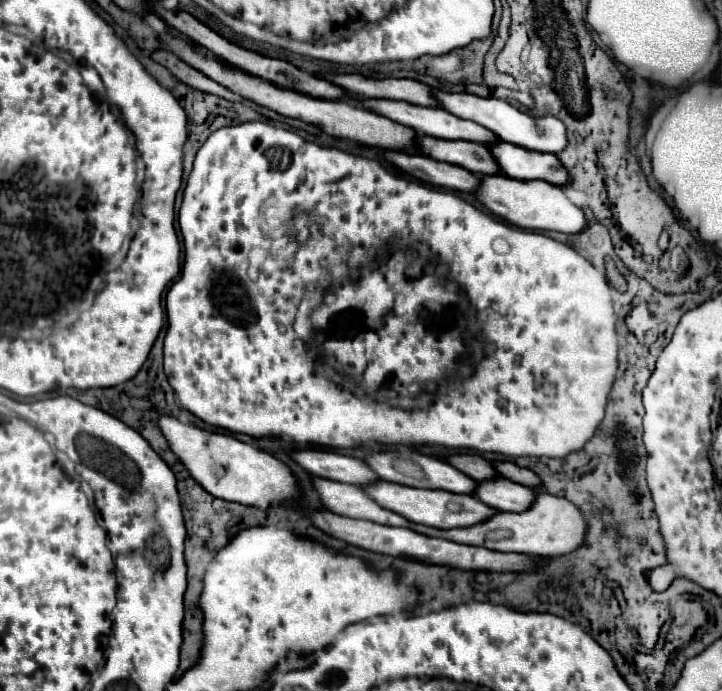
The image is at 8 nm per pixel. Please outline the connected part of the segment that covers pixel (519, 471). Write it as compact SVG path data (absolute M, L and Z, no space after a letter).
M495 462L495 466L497 466L497 470L501 470L501 476L509 478L511 482L517 482L517 484L523 484L529 488L543 488L541 478L533 470L519 468L513 462Z

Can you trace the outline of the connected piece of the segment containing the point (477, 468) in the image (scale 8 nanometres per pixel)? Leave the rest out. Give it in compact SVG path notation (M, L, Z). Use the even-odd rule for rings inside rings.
M469 454L451 456L449 464L457 466L457 470L469 474L473 480L479 480L479 482L499 478L499 472L495 470L495 466L491 462L487 462L487 460L483 460L481 456L469 456Z

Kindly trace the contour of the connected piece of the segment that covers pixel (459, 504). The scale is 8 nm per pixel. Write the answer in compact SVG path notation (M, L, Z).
M385 480L377 482L377 486L371 486L371 488L367 486L365 492L373 494L373 498L377 498L377 502L383 508L397 512L415 524L425 524L425 526L433 526L433 528L441 528L441 530L475 526L475 524L489 520L493 514L499 514L495 508L483 504L475 496L449 494L443 490L417 490L417 488L409 488L409 486L401 486L401 484L393 484L393 482L385 482Z

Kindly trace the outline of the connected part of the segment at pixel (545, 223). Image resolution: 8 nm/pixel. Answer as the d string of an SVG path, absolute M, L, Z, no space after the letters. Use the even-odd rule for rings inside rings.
M503 174L481 178L481 186L475 192L477 200L485 204L493 214L505 218L509 224L525 230L551 230L563 234L581 234L587 228L587 218L581 208L577 208L559 186L549 186L541 180L521 182Z

